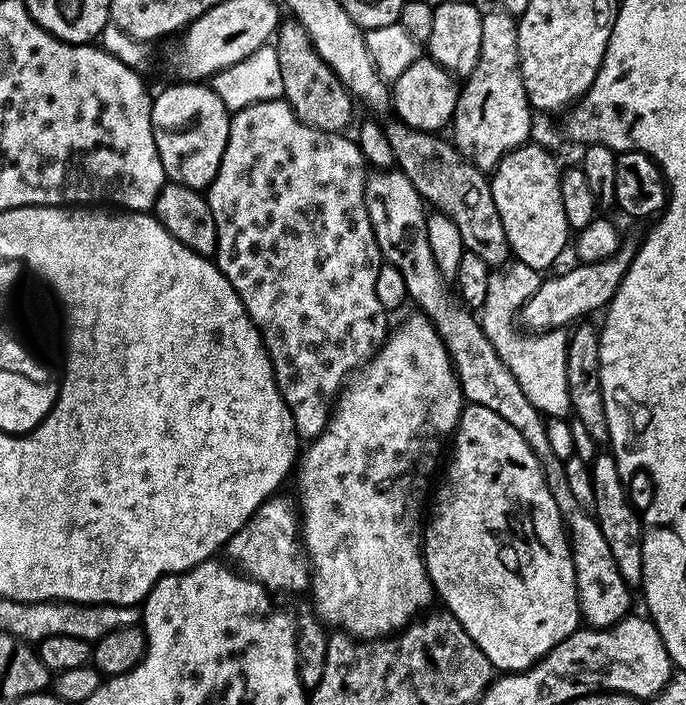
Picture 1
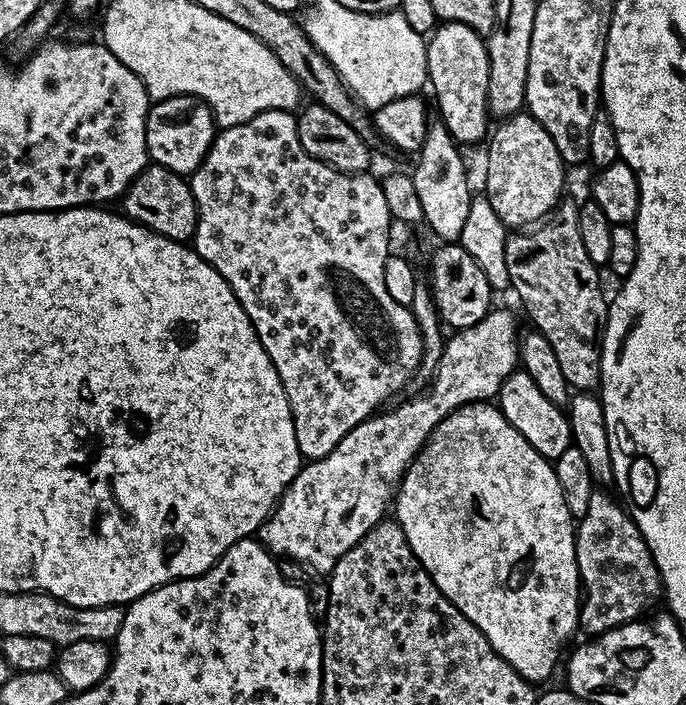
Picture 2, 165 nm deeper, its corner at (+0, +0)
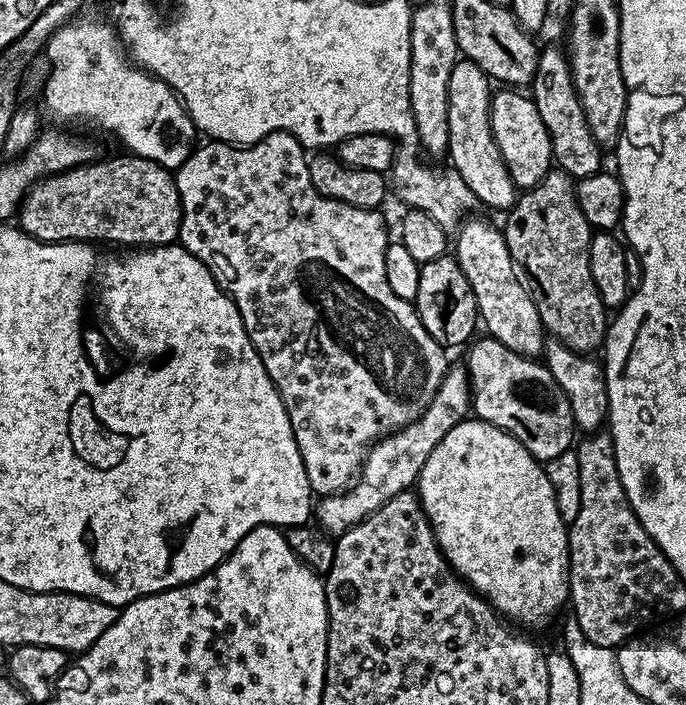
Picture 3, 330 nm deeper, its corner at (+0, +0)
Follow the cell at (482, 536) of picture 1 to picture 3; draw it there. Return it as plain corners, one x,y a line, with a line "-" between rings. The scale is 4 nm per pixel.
465,418
457,422
450,430
446,430
446,438
430,450
430,458
422,466
420,476
414,485
414,491
420,498
420,505
430,522
430,526
436,535
436,541
440,547
441,554
447,558
448,566
472,589
473,592
480,593
501,617
509,621
517,620
520,624
525,624
528,628
540,628
560,607
565,607
569,599
568,590
568,524
558,514
558,502
554,498
554,486
550,486
550,478
544,473
544,464
518,442
506,430
494,426
485,420
475,418

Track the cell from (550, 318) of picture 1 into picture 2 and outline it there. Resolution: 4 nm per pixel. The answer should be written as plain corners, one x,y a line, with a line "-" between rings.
500,306
493,307
491,312
486,314
486,318
482,318
482,322
478,322
474,326
469,328
462,328
451,333
447,337
444,353
441,356
441,360
437,364
436,372
432,376
430,383
430,391
424,390
419,394
413,395
413,400
408,400
405,404
400,404
396,408
396,412
388,412
385,416
381,414
373,414
368,417
367,420
362,421
358,426
354,426
354,430
350,430
350,434
346,434
346,438
342,438
342,442
338,442
338,446
334,446
334,450
330,450
330,454
326,454
322,458
317,460
309,460
301,467
299,474
294,478
294,482
290,482
290,486
285,488
284,493
276,501
276,506
273,508
272,513
268,515
268,519
264,521
261,526
258,539
273,556
277,558
283,558
283,556
289,556
292,560
297,560
300,564
305,564
308,568
313,568
316,572
324,572
323,574
331,574
336,565
336,561
340,560
344,555
354,547
358,541
360,541
368,531
373,528
374,525
380,523
385,519
387,510
389,511
390,505
394,500
394,493
400,483
401,476
408,469
408,465
412,463
412,459
415,458
416,453
424,447
424,443
428,440
428,435
436,429
438,422
442,422
452,413
454,410
458,410
464,404
474,404
477,402
488,402
493,399
499,393
500,388
504,384
504,379
514,371
517,371
520,364
520,341
518,339
518,331
516,332
516,320
507,312
506,309
500,308

